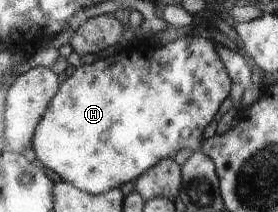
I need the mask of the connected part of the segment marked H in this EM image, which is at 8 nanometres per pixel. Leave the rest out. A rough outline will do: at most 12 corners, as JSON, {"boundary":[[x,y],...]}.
{"boundary":[[207,35],[70,69],[37,126],[88,194],[138,179],[231,90]]}

